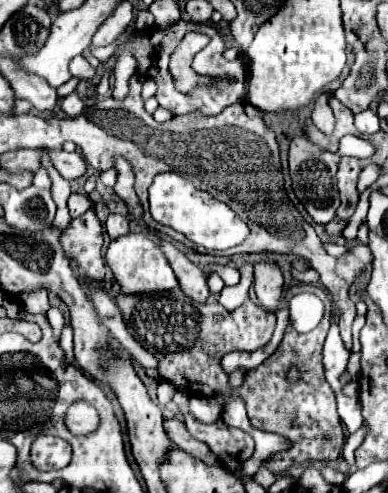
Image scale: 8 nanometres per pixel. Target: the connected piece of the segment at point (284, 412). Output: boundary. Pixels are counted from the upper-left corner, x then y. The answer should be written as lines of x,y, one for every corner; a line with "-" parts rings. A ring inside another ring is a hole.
302,283
302,285
296,285
290,289
292,295
302,293
302,291
310,291
318,297
326,299
326,315
320,321
318,329
314,329
306,335
300,335
288,325
280,347
262,365
258,365
258,369
250,371
244,385
228,397
228,401
234,397
242,397
246,401
248,417
254,427
280,433
292,441
292,447
288,451
278,453
264,463
264,467
276,475
288,473
288,469
296,463
334,461
342,453
342,447
344,447
344,429
342,429
342,421
336,413
336,397
334,397
332,387
326,383
324,367
322,367
322,343
324,343
328,327
330,327
332,301
330,301
330,295
316,285
-
294,363
300,373
300,379
296,383
288,381
288,371
294,367

